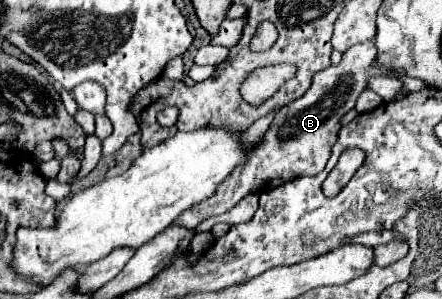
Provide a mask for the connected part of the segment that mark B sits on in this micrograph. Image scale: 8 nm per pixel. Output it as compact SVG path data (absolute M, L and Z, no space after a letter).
M369 39L365 43L357 43L351 49L347 49L343 53L343 59L339 65L331 65L331 67L315 73L313 83L307 89L307 93L303 97L299 97L297 101L287 103L275 115L275 119L273 119L269 131L263 135L263 141L259 143L259 147L255 147L253 151L247 153L247 161L239 163L229 173L229 177L225 177L225 181L217 185L215 193L209 199L183 211L173 221L173 225L185 227L185 229L195 229L207 217L229 211L243 197L247 197L251 193L259 195L259 193L275 189L291 179L321 173L331 157L331 149L341 131L343 115L355 107L357 97L367 87L365 67L367 67L367 63L375 61L375 55L377 55L375 39Z

